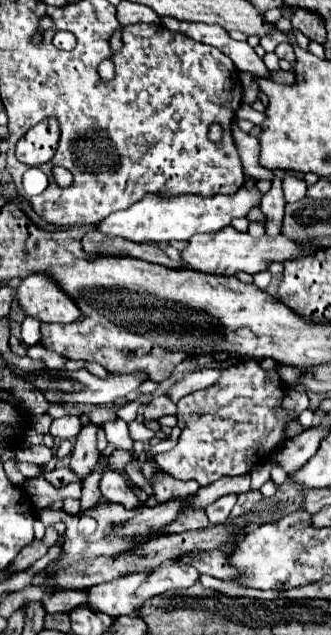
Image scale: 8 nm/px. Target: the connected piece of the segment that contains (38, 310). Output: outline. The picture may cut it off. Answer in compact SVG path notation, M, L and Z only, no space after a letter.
M42 275L22 279L16 301L26 317L34 317L40 323L72 323L80 315L74 301Z

